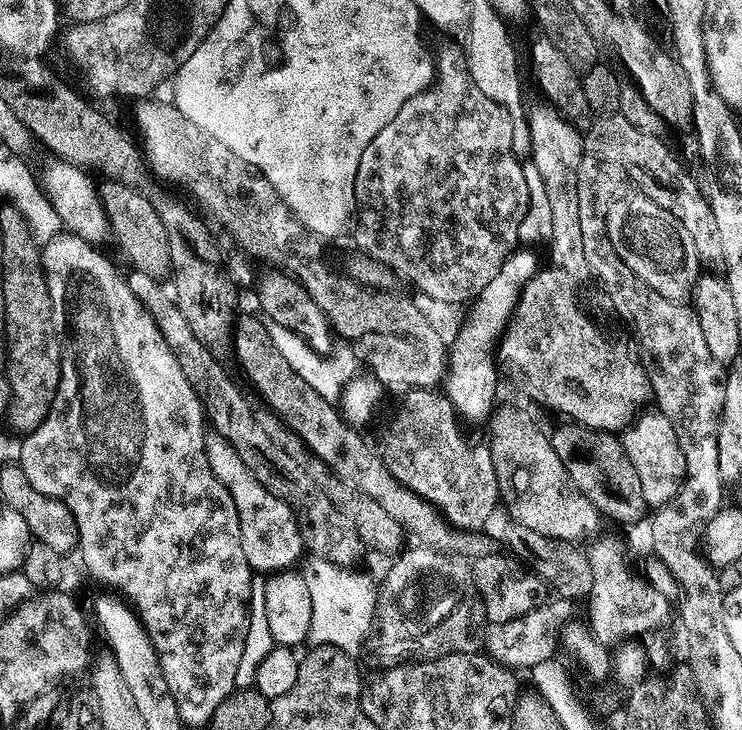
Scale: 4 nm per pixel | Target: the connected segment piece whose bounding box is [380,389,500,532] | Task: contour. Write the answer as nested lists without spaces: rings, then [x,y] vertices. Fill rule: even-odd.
[[[412,389],[408,396],[408,408],[400,411],[386,428],[383,446],[380,446],[384,464],[400,484],[422,492],[424,499],[439,508],[454,528],[459,531],[481,531],[480,528],[485,526],[496,504],[498,508],[500,502],[497,475],[494,474],[493,460],[487,445],[469,448],[456,426],[458,422],[452,413],[453,406],[446,396],[429,389]]]

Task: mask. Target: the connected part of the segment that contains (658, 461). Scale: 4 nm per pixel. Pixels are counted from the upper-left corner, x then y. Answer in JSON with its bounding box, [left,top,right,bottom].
[620,411,685,509]

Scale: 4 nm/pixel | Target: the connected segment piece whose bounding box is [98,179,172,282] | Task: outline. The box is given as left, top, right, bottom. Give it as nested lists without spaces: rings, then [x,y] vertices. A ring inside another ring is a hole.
[[[105,179],[103,183],[99,185],[98,189],[100,200],[104,204],[105,214],[109,220],[111,239],[116,240],[121,250],[124,251],[125,258],[133,264],[131,267],[135,271],[148,275],[150,279],[157,282],[163,281],[163,276],[167,277],[172,271],[170,254],[168,253],[168,236],[162,222],[156,217],[155,208],[151,204],[149,195],[146,195],[139,188],[134,188],[129,184],[121,184],[116,180]]]

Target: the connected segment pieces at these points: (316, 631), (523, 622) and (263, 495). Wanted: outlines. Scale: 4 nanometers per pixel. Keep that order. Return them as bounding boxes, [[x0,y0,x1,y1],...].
[[302,557,377,657],[482,599,572,670],[227,485,304,574]]

